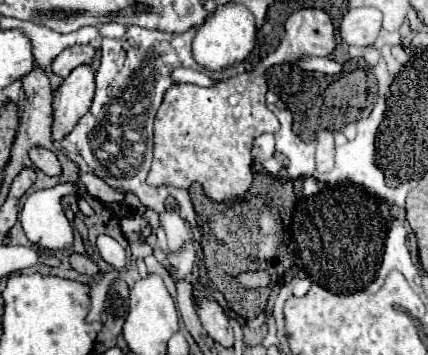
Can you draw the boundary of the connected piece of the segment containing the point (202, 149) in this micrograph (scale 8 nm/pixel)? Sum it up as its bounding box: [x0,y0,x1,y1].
[148,69,280,203]

